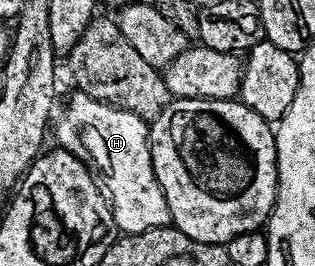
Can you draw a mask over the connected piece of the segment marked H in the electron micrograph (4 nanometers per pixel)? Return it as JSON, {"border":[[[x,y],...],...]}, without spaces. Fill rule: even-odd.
{"border":[[[74,93],[66,112],[60,115],[52,127],[52,135],[58,138],[57,146],[64,151],[74,151],[74,138],[78,135],[83,149],[90,154],[89,162],[95,168],[98,166],[106,171],[104,187],[108,192],[110,210],[114,212],[115,228],[127,235],[135,235],[167,226],[170,223],[170,210],[164,189],[160,189],[160,181],[156,181],[156,173],[152,169],[147,120],[81,93]]]}

